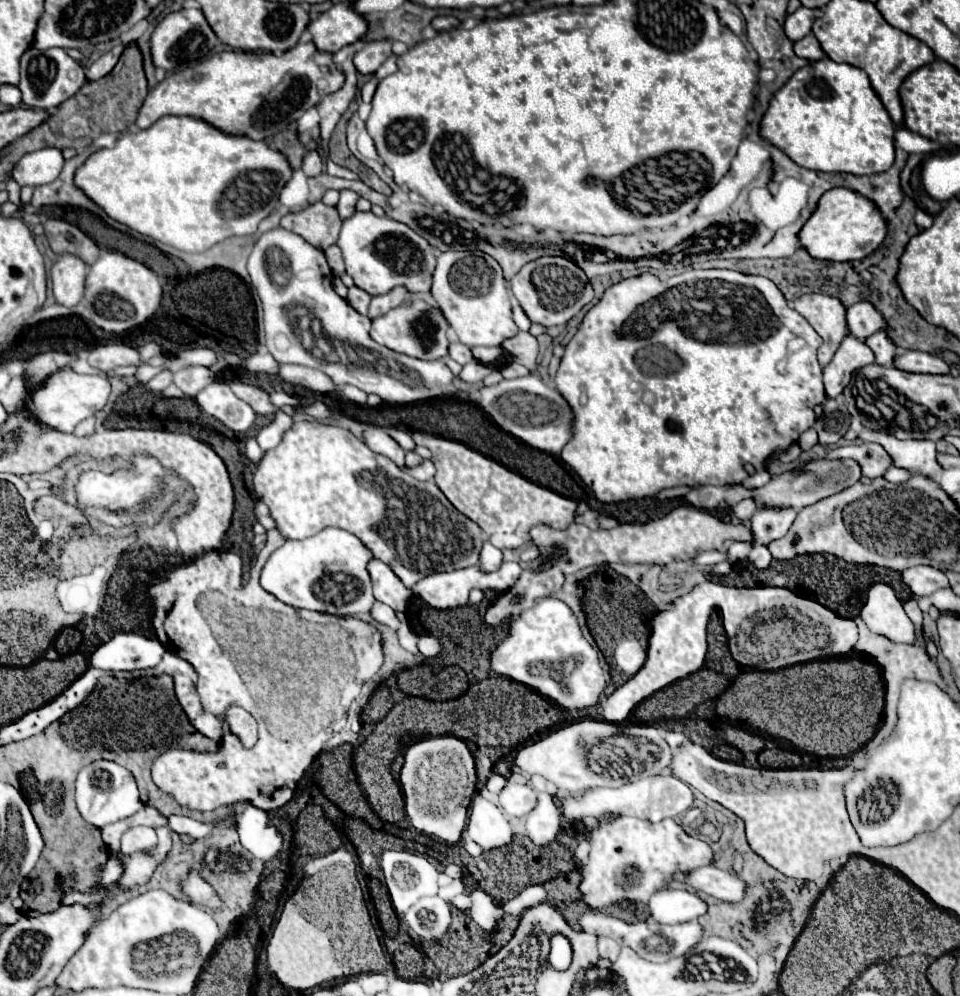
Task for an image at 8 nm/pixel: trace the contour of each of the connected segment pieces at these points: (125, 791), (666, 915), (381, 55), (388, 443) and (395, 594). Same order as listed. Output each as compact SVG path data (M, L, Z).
M94 761L86 765L76 779L76 805L82 817L96 827L104 827L108 823L126 819L142 809L138 785L128 769L114 761Z
M666 889L652 895L648 909L658 923L684 923L702 917L708 911L708 903L696 893Z
M374 41L366 43L356 55L354 55L354 65L356 71L362 75L374 75L376 69L392 55L390 41Z
M376 425L368 427L364 431L364 441L374 453L380 453L380 455L392 459L398 467L404 469L404 449L388 433L380 431L380 427L376 427Z
M372 559L368 563L368 573L372 577L374 597L378 601L390 605L394 611L404 611L410 605L412 591L408 591L402 585L402 581L392 573L392 569L386 563Z

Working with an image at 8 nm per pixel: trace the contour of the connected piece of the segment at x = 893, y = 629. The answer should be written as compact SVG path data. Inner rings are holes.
M872 583L866 589L866 601L860 609L860 617L874 633L882 633L900 643L914 641L912 621L904 613L892 587L884 583Z

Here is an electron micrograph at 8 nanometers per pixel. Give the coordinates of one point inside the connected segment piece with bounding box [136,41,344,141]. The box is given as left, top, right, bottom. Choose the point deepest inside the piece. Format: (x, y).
(255, 95)

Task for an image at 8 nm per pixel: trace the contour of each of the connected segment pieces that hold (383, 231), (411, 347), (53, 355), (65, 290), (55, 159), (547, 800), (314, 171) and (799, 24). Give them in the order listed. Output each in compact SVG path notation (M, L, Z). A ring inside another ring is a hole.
M356 211L344 219L342 231L336 243L342 251L346 273L354 279L354 285L370 295L386 295L392 287L406 287L410 295L430 295L432 271L436 269L436 247L432 247L422 235L416 235L406 223L376 217L372 211Z
M410 299L406 303L402 303L400 307L388 311L386 315L378 317L372 321L372 331L370 337L396 351L396 353L404 353L408 357L416 357L416 359L440 359L444 355L448 355L448 337L446 337L446 319L442 317L440 309L426 301L426 299Z
M50 351L50 353L32 357L30 361L26 361L26 375L28 375L30 385L42 383L50 373L54 373L56 369L62 369L68 361L70 361L70 357L66 353L58 353L58 351Z
M62 255L54 263L50 271L50 279L52 279L52 291L56 303L64 307L74 307L76 303L80 303L80 299L84 297L86 269L88 267L82 263L82 259L74 255Z
M46 147L46 149L24 155L16 163L12 171L12 179L18 185L32 185L32 187L46 185L58 177L62 165L64 165L64 157L60 149Z
M538 793L536 807L528 815L528 837L536 845L548 845L560 831L560 811L550 793Z
M312 151L304 157L304 165L302 165L302 171L308 175L308 177L316 177L322 173L322 157L318 155L318 151Z
M800 7L800 9L796 9L792 15L788 15L788 17L786 17L784 33L788 35L788 39L798 41L798 39L802 39L802 37L810 35L814 19L816 19L816 11L814 11L814 9Z

